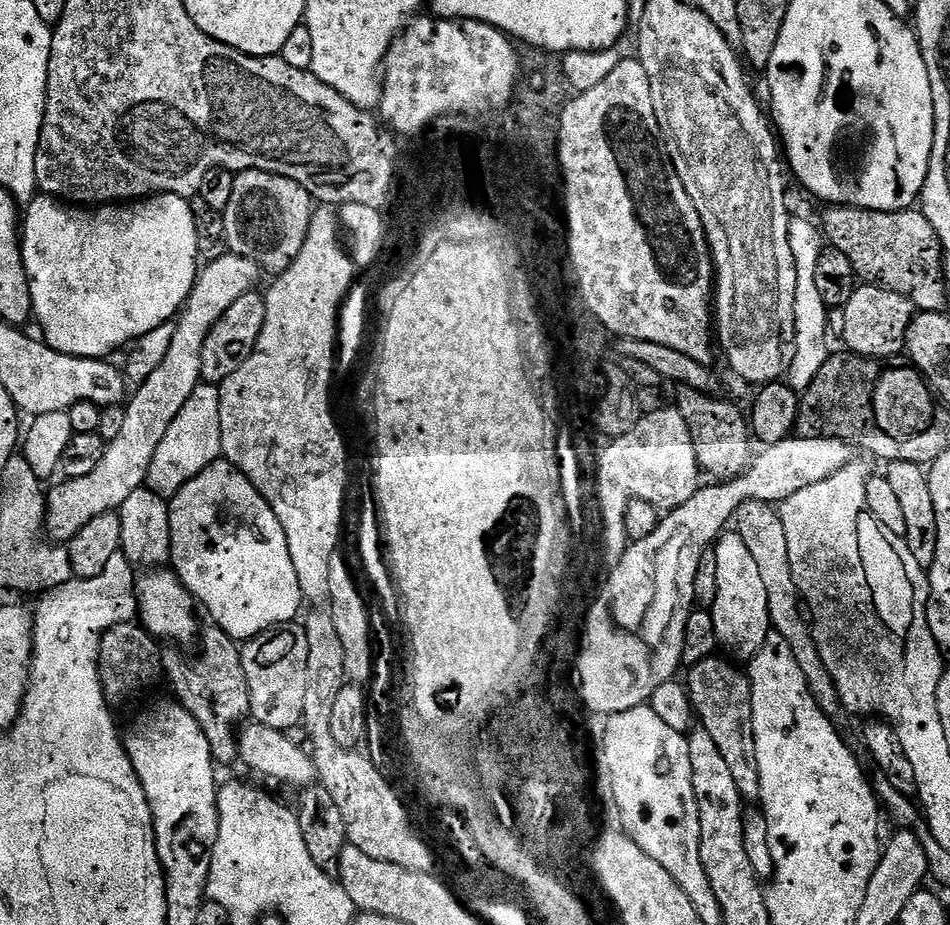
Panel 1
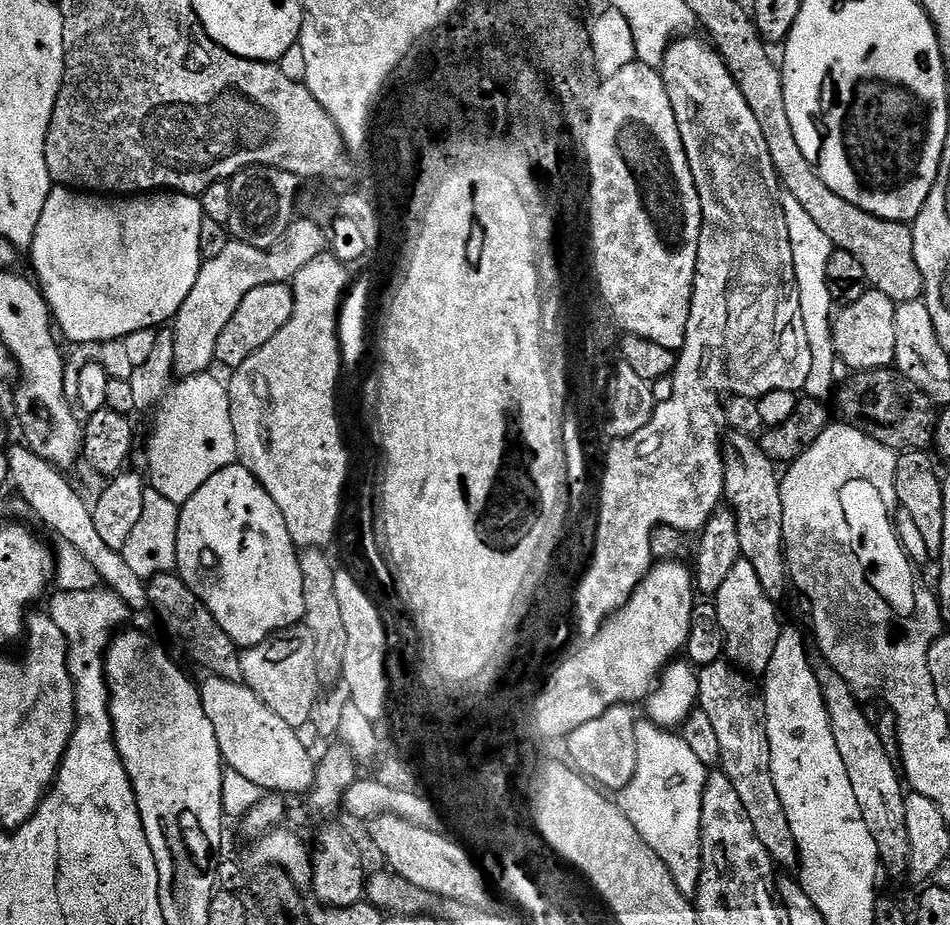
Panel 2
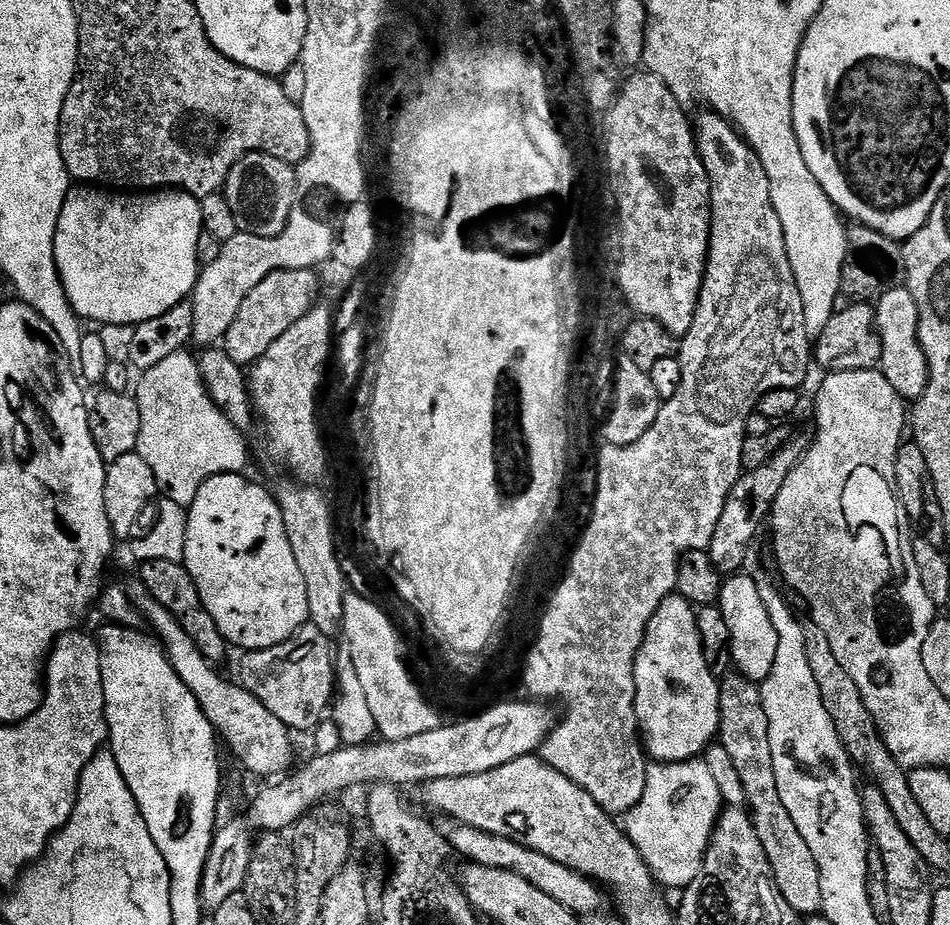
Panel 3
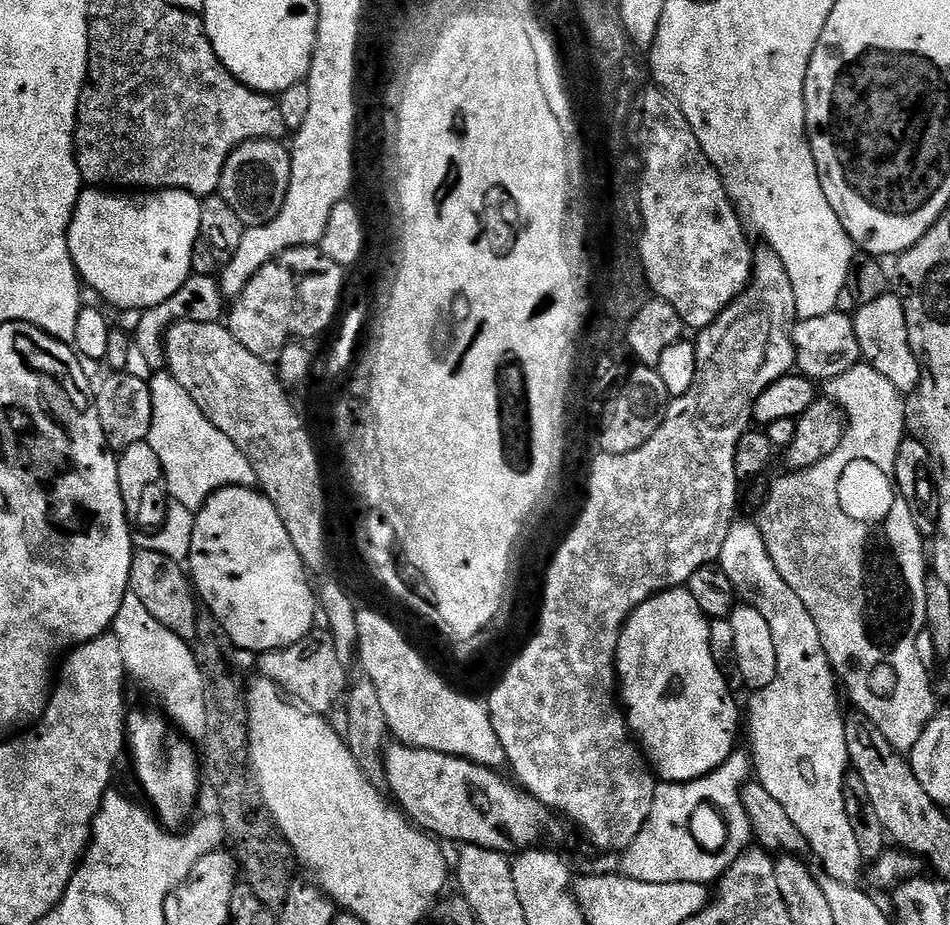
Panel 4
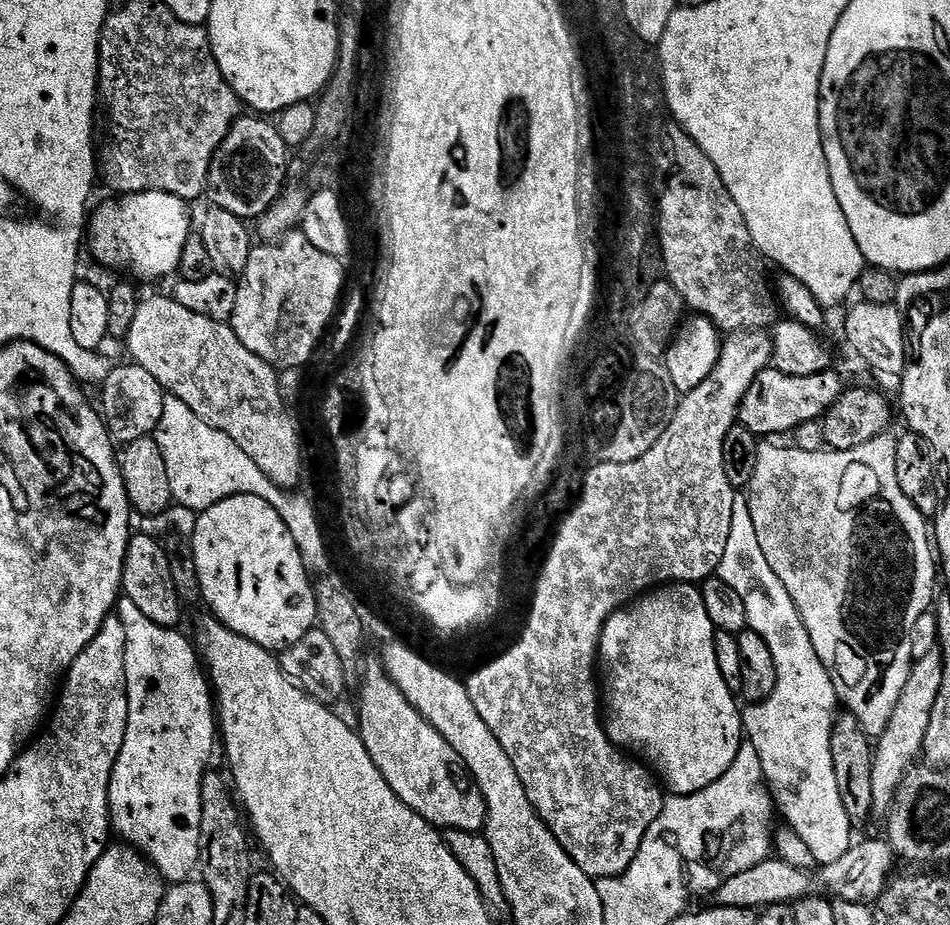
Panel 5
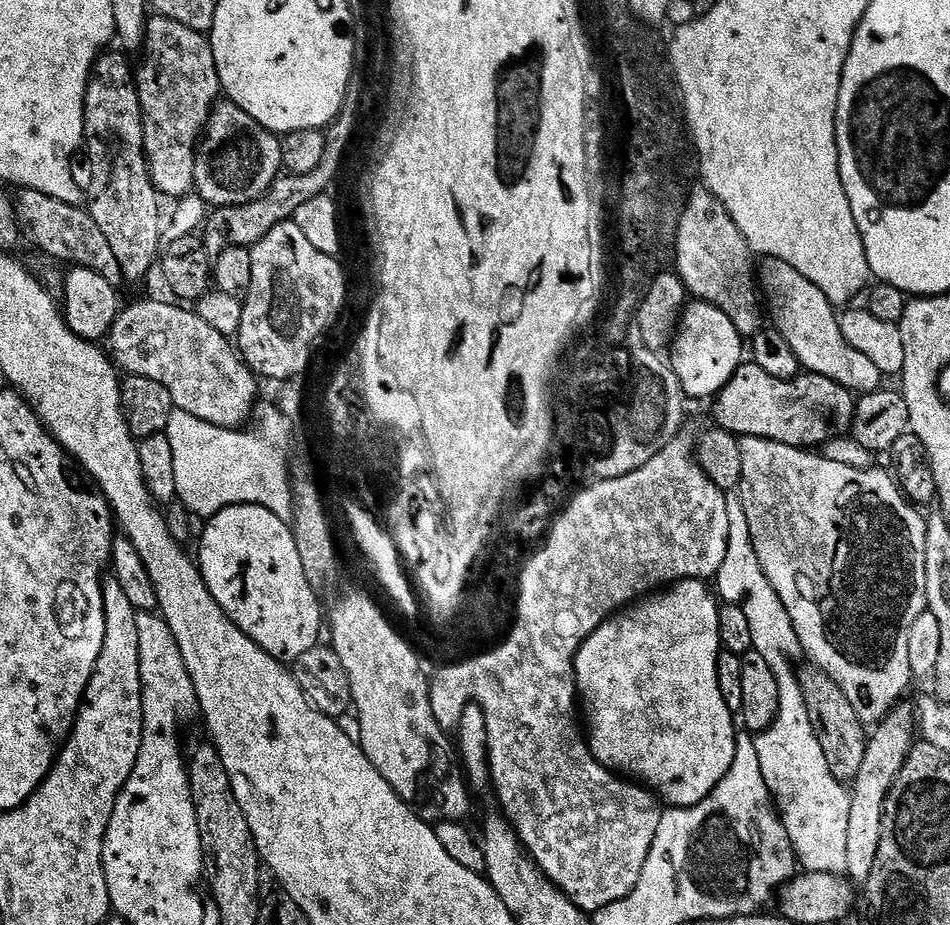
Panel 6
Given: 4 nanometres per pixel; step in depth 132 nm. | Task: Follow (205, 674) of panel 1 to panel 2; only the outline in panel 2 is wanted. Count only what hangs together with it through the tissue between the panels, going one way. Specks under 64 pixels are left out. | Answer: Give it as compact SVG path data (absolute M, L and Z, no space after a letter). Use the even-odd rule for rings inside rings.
M176 572L158 574L147 581L151 611L164 619L164 624L188 647L188 652L209 673L229 678L240 676L241 649L232 641L230 634L214 622L214 614L206 610L202 598L186 586L184 579Z

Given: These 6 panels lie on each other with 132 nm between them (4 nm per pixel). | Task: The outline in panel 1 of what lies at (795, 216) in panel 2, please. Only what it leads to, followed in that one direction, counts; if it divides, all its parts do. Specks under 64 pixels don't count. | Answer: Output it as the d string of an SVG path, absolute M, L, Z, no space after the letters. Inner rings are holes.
M789 219L788 233L790 234L790 254L794 254L794 266L798 270L798 294L794 294L794 362L790 362L790 370L786 377L788 387L793 388L798 394L805 392L814 382L818 370L828 361L830 349L828 349L828 314L830 308L824 304L818 294L815 281L815 270L819 255L826 247L825 237L821 229L816 228L808 220Z

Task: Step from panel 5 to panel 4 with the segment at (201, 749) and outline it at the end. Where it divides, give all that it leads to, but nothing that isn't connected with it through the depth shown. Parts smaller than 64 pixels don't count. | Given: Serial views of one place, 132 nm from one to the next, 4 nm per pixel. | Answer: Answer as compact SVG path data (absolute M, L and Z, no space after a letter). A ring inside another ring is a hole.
M131 590L124 595L111 631L122 646L125 673L131 679L133 676L140 683L141 690L149 692L160 703L159 711L189 741L203 741L206 734L206 682L202 670L198 670L191 643L178 638L174 630L166 630L166 626L162 626L146 606L142 606L138 594Z

